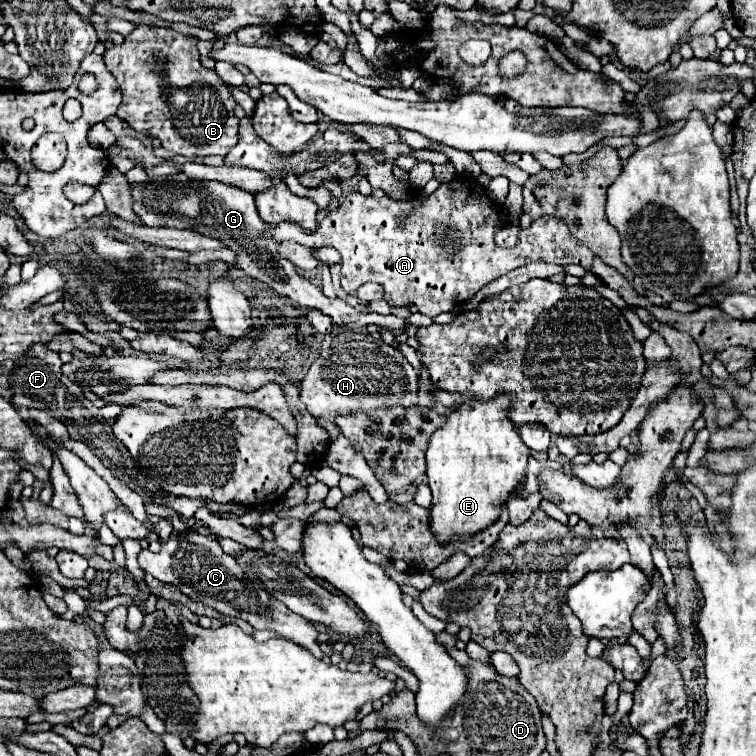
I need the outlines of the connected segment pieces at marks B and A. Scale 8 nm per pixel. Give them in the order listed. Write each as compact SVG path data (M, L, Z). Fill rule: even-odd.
M137 25L131 35L125 37L121 45L113 45L103 55L107 71L117 79L123 93L123 101L117 109L117 115L135 127L141 133L155 135L167 151L173 151L183 157L201 159L207 155L227 155L237 143L239 119L235 117L237 101L231 93L231 87L199 61L199 51L195 47L195 37L183 35L171 27L155 25Z
M457 175L453 181L449 183L441 183L437 191L433 191L431 195L421 195L421 193L413 193L411 199L391 199L389 195L383 195L381 199L373 197L373 195L361 195L359 191L351 191L345 197L341 197L339 207L337 209L329 209L325 213L325 217L317 223L315 233L307 233L303 231L303 227L297 227L297 223L277 223L277 225L267 225L267 231L263 231L263 235L271 235L271 239L275 241L295 241L301 243L305 247L333 247L339 251L341 261L343 261L343 269L341 269L341 287L345 289L345 293L353 293L357 291L363 283L379 283L383 285L387 299L391 305L415 305L421 313L435 317L443 311L451 311L459 305L463 305L465 301L469 301L471 297L475 297L475 293L489 285L491 281L499 279L501 275L527 265L527 263L535 263L535 261L547 261L547 263L579 263L581 267L585 267L587 271L595 273L597 277L601 277L611 289L619 291L619 295L627 301L627 305L631 307L645 307L645 309L653 309L653 303L639 295L625 277L621 277L619 273L613 271L613 267L607 267L607 263L603 263L603 259L599 259L599 255L591 253L587 247L583 247L569 231L569 227L563 223L563 219L555 219L553 215L543 215L539 219L533 219L529 227L519 227L519 241L515 247L511 249L501 249L495 245L493 235L507 227L507 221L501 217L501 205L491 203L487 191L483 189L483 185L475 179L475 189L473 189L473 177L469 175ZM407 213L407 223L403 229L397 227L397 215Z

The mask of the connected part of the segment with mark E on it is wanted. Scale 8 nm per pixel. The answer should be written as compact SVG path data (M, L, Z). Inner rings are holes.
M507 393L487 401L467 397L447 411L443 427L431 435L427 447L427 477L433 493L431 531L439 541L451 535L467 537L489 527L499 517L499 505L523 479L531 449L509 419L509 405Z

